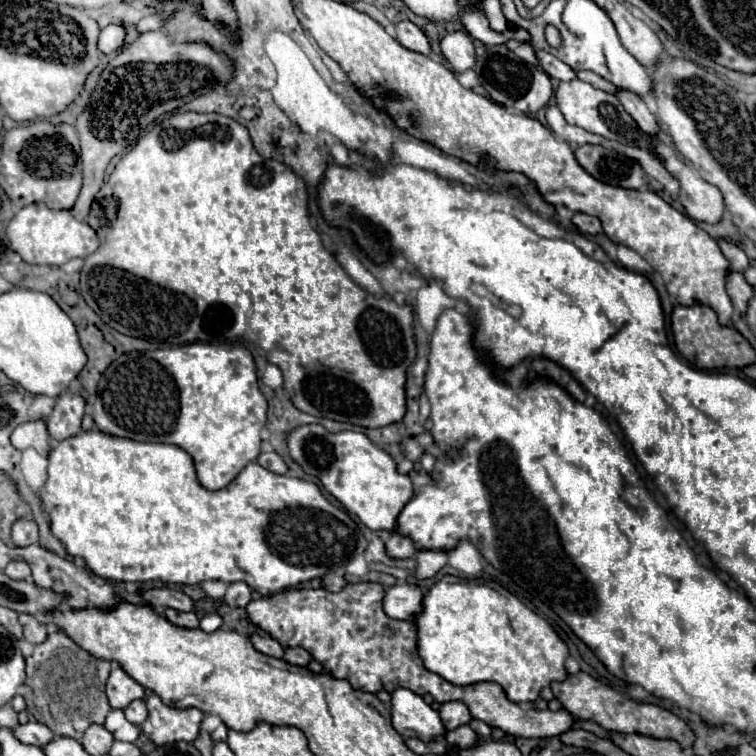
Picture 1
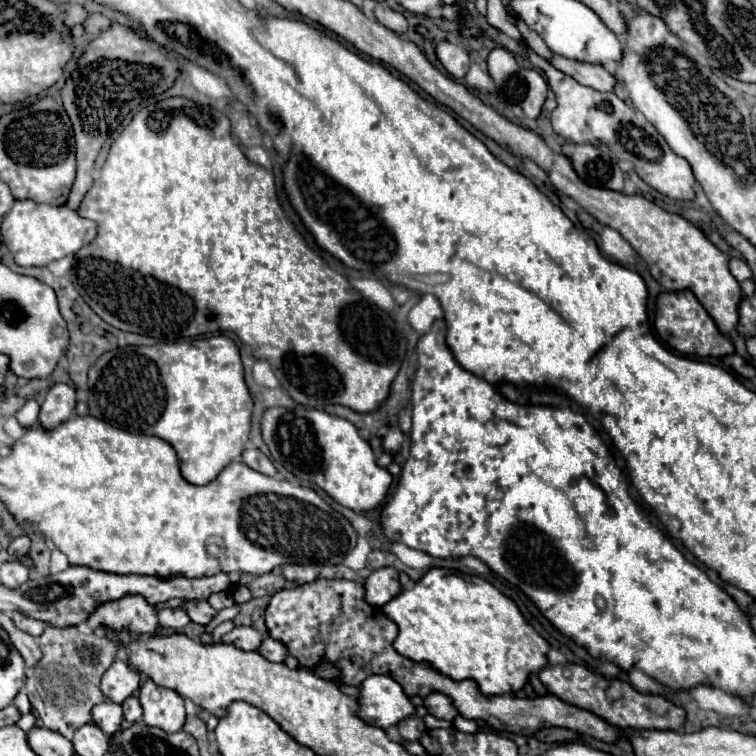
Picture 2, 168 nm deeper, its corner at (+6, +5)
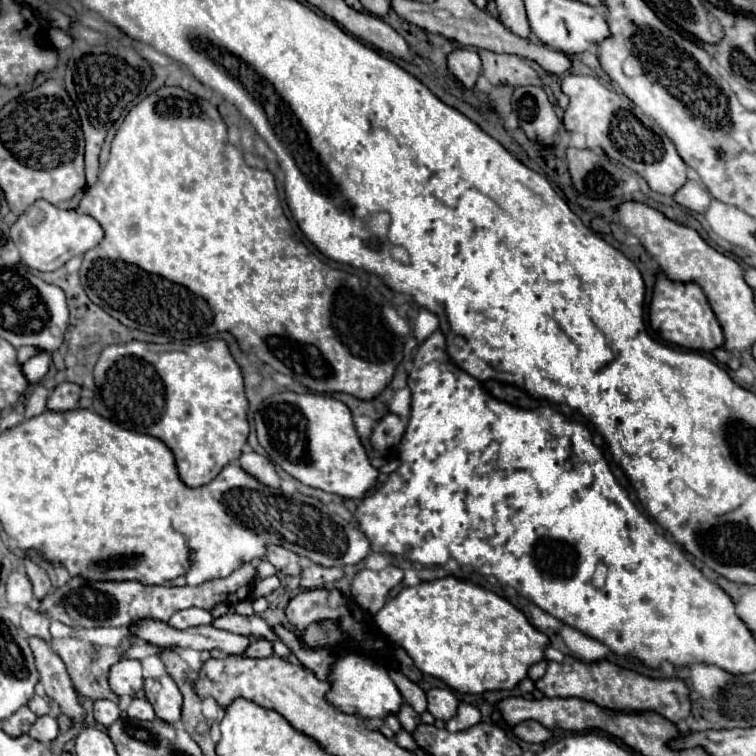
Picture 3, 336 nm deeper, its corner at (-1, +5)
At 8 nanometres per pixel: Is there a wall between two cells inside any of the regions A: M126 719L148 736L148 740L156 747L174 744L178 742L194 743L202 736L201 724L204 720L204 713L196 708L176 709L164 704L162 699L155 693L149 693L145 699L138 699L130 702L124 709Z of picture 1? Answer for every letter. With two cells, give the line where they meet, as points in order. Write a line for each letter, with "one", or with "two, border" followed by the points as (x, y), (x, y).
A: two, border (145, 699), (147, 715), (139, 726)

